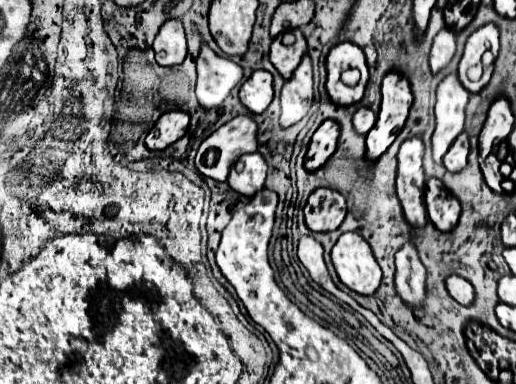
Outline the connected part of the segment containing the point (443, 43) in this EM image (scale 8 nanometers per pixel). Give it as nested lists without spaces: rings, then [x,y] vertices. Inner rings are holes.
[[[443,28],[435,36],[433,46],[431,46],[431,56],[429,56],[431,70],[439,72],[443,66],[447,66],[451,62],[453,54],[455,54],[455,30]]]

